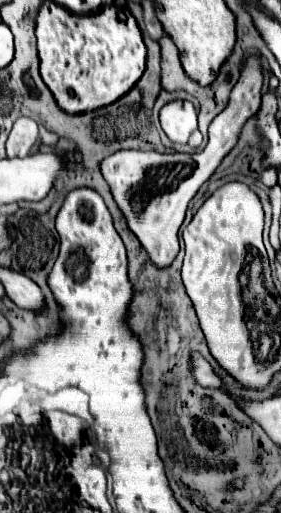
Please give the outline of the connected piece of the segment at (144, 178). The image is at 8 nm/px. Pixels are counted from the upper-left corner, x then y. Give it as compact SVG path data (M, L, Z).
M250 55L242 65L242 75L232 89L226 109L214 117L208 128L208 145L196 153L158 153L158 151L118 151L100 161L100 171L110 185L112 197L126 217L130 231L146 249L156 267L170 267L178 255L178 229L184 221L188 203L198 189L212 177L222 159L236 147L244 123L256 115L262 101L262 61L260 55Z

